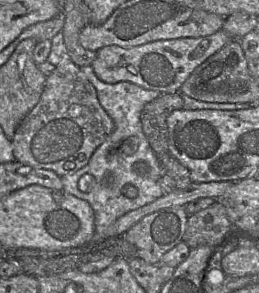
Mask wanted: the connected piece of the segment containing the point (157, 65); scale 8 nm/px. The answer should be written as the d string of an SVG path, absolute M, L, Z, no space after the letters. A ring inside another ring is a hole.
M220 30L206 37L156 41L130 49L107 46L96 53L91 67L95 76L105 84L132 83L147 90L158 91L160 95L180 93L181 86L192 72L232 40L223 30Z

